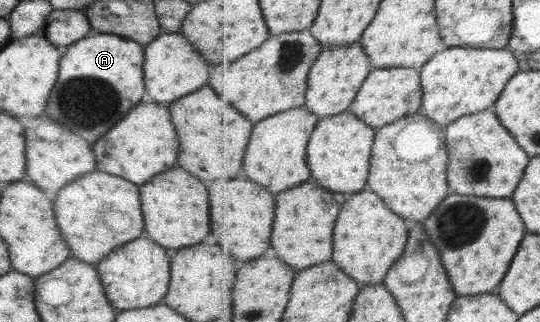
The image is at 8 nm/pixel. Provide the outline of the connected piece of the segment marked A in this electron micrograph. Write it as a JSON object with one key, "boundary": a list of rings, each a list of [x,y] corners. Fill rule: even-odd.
{"boundary":[[[91,33],[62,49],[58,61],[58,76],[48,93],[44,112],[48,118],[68,128],[88,144],[94,144],[106,130],[120,122],[130,108],[140,103],[145,90],[142,76],[143,46],[114,34]]]}

